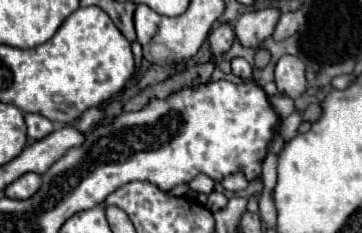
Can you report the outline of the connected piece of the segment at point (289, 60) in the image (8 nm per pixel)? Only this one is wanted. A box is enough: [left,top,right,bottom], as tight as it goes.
[275,55,307,99]

